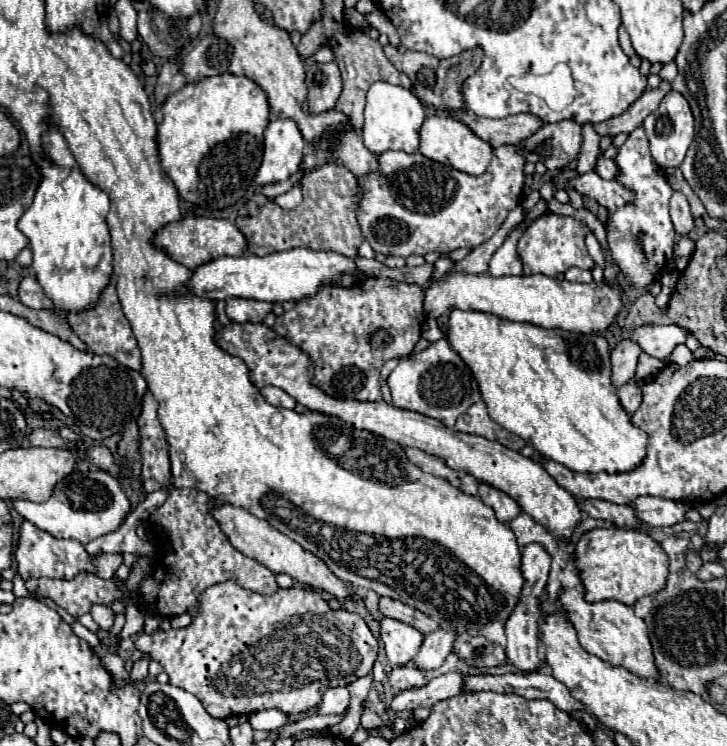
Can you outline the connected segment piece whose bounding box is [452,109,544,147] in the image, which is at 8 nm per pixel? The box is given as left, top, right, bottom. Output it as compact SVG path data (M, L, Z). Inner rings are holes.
M462 109L462 113L452 113L456 119L466 123L482 141L490 143L492 147L506 145L506 143L520 143L534 135L540 127L544 127L544 121L532 113L518 113L504 119L486 119L478 117L470 109Z

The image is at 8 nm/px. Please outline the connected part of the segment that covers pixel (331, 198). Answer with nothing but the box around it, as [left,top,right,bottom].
[236,163,364,257]

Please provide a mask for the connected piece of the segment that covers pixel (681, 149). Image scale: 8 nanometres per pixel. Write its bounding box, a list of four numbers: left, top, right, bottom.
[642,91,694,169]

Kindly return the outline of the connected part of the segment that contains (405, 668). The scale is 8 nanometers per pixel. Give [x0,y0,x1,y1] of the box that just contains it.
[388,665,428,691]

